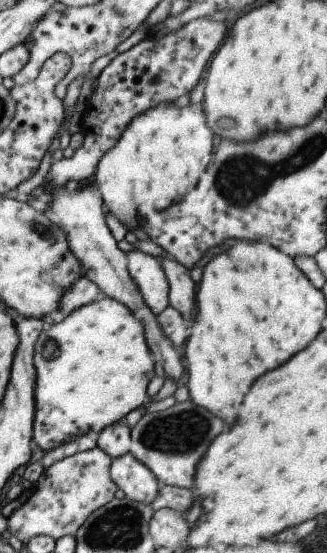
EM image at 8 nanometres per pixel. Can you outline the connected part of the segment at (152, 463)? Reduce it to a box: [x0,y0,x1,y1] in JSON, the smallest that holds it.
[130,402,223,488]

